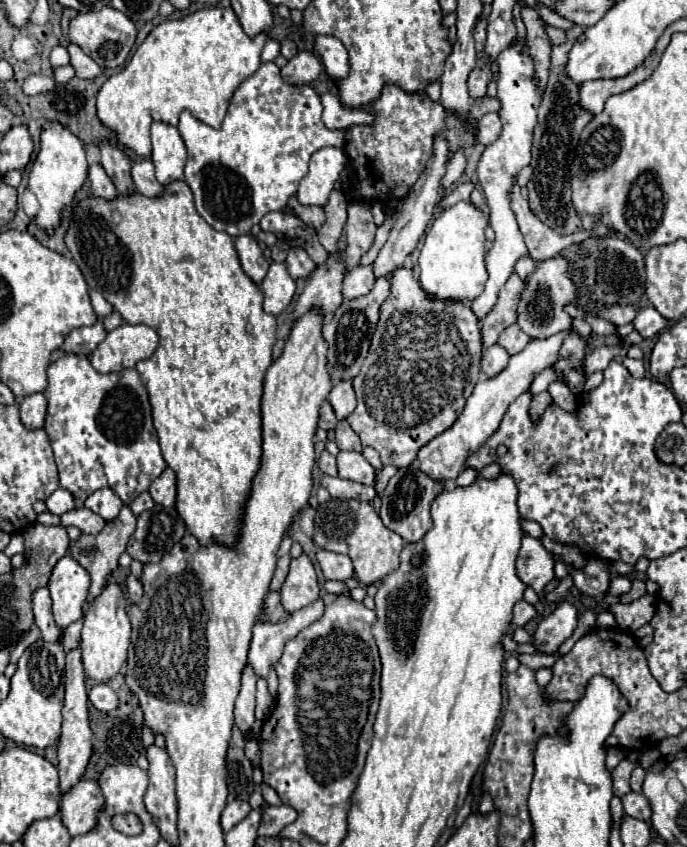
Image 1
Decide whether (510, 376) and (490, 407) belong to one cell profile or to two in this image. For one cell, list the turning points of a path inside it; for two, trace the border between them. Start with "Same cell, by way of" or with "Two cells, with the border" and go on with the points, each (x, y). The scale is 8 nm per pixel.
Same cell, by way of (494, 391)

